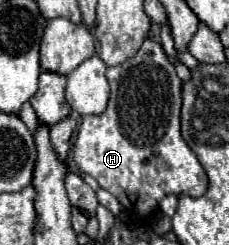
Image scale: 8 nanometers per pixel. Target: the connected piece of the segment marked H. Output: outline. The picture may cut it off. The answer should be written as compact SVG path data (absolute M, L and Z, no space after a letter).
M146 39L132 59L110 67L106 79L110 83L106 111L102 115L82 117L72 147L72 159L78 169L92 175L102 189L110 191L138 225L154 217L158 211L156 203L170 193L204 195L208 177L180 135L182 81L162 45Z

